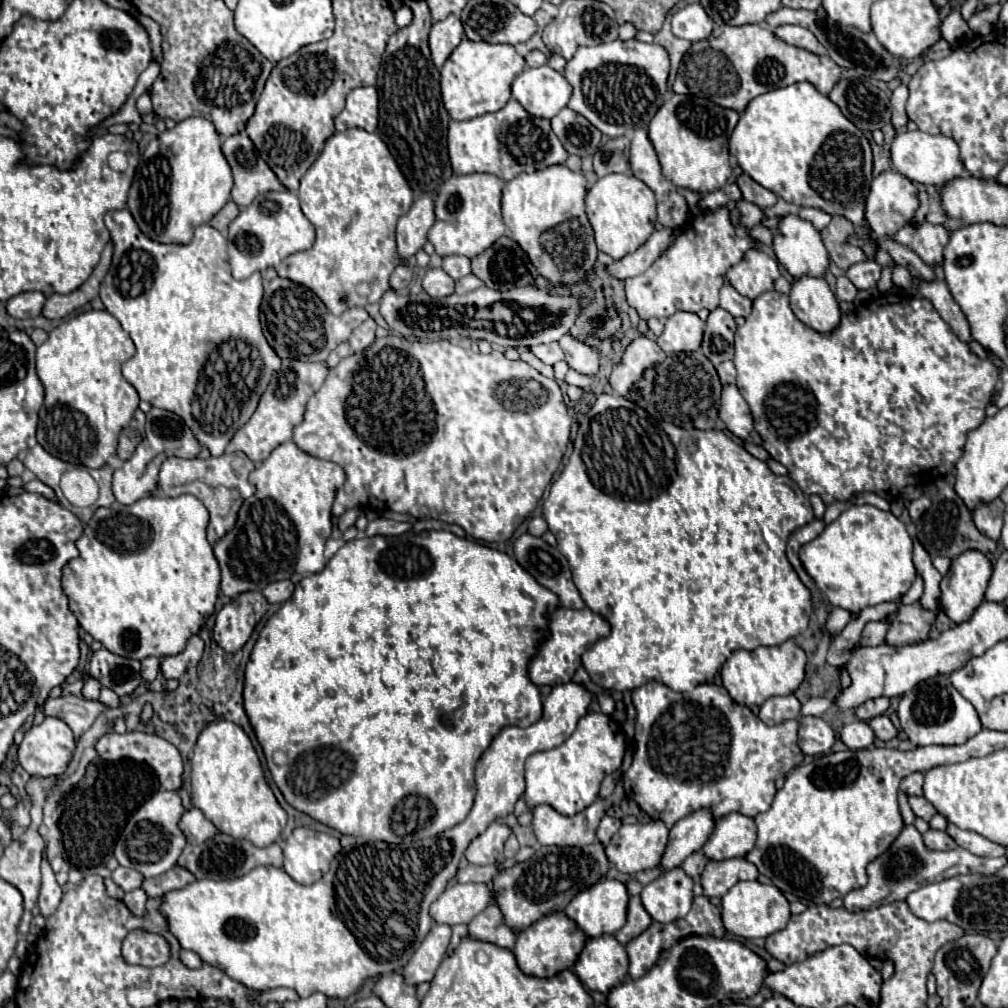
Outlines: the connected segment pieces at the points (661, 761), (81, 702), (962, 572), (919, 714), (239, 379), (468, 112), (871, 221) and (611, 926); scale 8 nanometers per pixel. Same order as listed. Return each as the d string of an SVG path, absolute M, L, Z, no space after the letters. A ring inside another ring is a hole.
M648 682L648 684L632 690L632 704L636 708L634 760L632 760L632 766L624 774L624 788L628 788L628 794L632 796L632 800L640 798L640 808L646 810L646 814L650 814L656 820L662 820L668 828L672 828L680 818L684 818L684 816L688 816L688 814L692 814L696 810L702 810L702 808L710 810L714 820L720 820L722 816L726 816L730 812L740 812L744 816L756 816L760 812L766 812L772 806L772 798L776 794L774 780L778 776L786 776L792 768L796 768L804 760L804 754L798 748L798 720L788 720L788 722L782 722L778 726L766 726L758 716L752 714L750 708L736 704L728 696L728 692L722 686L716 686L716 684L700 684L700 686L696 686L690 692L676 692L676 690L672 690L672 688L668 688L668 686L660 684L660 682Z
M78 696L48 698L42 706L42 712L46 716L56 716L64 720L74 730L76 738L80 738L92 726L98 714L102 714L104 710L106 706L102 702L94 702L94 700L86 700Z
M966 550L958 558L954 558L950 572L942 578L942 584L940 584L942 610L946 612L946 616L956 624L970 620L972 614L976 612L976 608L984 602L984 594L986 594L990 578L992 578L992 562L982 552Z
M948 676L924 680L914 690L904 694L898 704L898 718L902 730L908 734L914 746L964 744L982 730L982 722L978 718L976 708L966 698L960 696L960 692L952 686Z
M128 208L108 212L104 216L104 224L114 242L114 258L106 278L102 280L100 298L106 312L122 324L136 346L136 354L122 364L124 378L138 390L140 400L178 414L212 456L222 456L234 432L254 414L274 370L280 368L280 358L268 346L260 326L258 314L264 294L260 274L256 272L252 280L234 280L228 266L226 238L210 224L198 226L190 244L162 244L150 240L136 226ZM208 360L210 386L200 384Z
M464 38L440 70L442 102L454 120L470 120L488 112L498 112L512 98L510 84L526 68L524 56L510 44L472 42Z
M886 170L872 180L868 202L866 202L866 220L876 236L896 236L898 228L906 226L918 208L920 208L918 188L914 186L912 180L908 180L898 170Z
M598 880L594 886L578 892L570 904L564 908L564 914L578 924L582 932L586 932L588 938L598 938L602 934L614 934L624 926L626 922L626 904L628 904L628 894L626 886L618 880Z

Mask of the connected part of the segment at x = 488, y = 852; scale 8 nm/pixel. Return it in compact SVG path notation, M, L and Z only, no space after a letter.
M492 822L480 836L476 836L464 856L470 864L476 864L476 866L488 866L488 864L494 864L502 858L502 846L506 842L506 838L510 836L510 828L506 824L500 824L500 822Z

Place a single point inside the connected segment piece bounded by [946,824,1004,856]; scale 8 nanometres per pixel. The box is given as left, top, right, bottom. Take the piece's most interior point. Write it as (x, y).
(977, 844)

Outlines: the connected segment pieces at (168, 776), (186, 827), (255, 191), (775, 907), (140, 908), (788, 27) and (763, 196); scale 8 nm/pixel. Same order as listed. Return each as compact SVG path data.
M106 734L96 742L96 750L104 760L132 758L136 762L146 762L158 774L160 784L166 790L178 790L182 786L182 758L180 752L160 736L154 734Z
M194 806L184 810L184 814L180 818L180 830L184 832L184 836L190 844L206 842L208 838L212 838L212 834L216 834L216 826L212 826L212 822L208 822L206 816L202 814L202 810L198 810Z
M246 134L228 136L222 142L222 152L234 174L232 200L240 208L250 206L258 194L266 194L270 190L284 190L282 182L260 158L252 140Z
M738 882L722 896L722 920L730 934L742 938L766 938L774 932L784 930L790 918L790 904L776 886L760 882Z
M138 888L134 892L128 892L124 896L124 904L130 908L130 912L138 918L146 918L146 898L144 898L144 892Z
M780 24L780 26L774 28L774 34L776 34L776 38L780 38L780 40L792 44L792 46L810 50L814 54L826 54L824 46L816 40L816 36L808 28L794 26L794 24Z
M748 174L738 176L736 184L738 184L738 188L742 190L744 200L748 200L748 202L752 202L752 204L756 204L756 206L774 206L774 204L776 204L776 194L770 192L770 190L766 190L766 188L762 188L762 186L760 186L758 182L754 182Z

